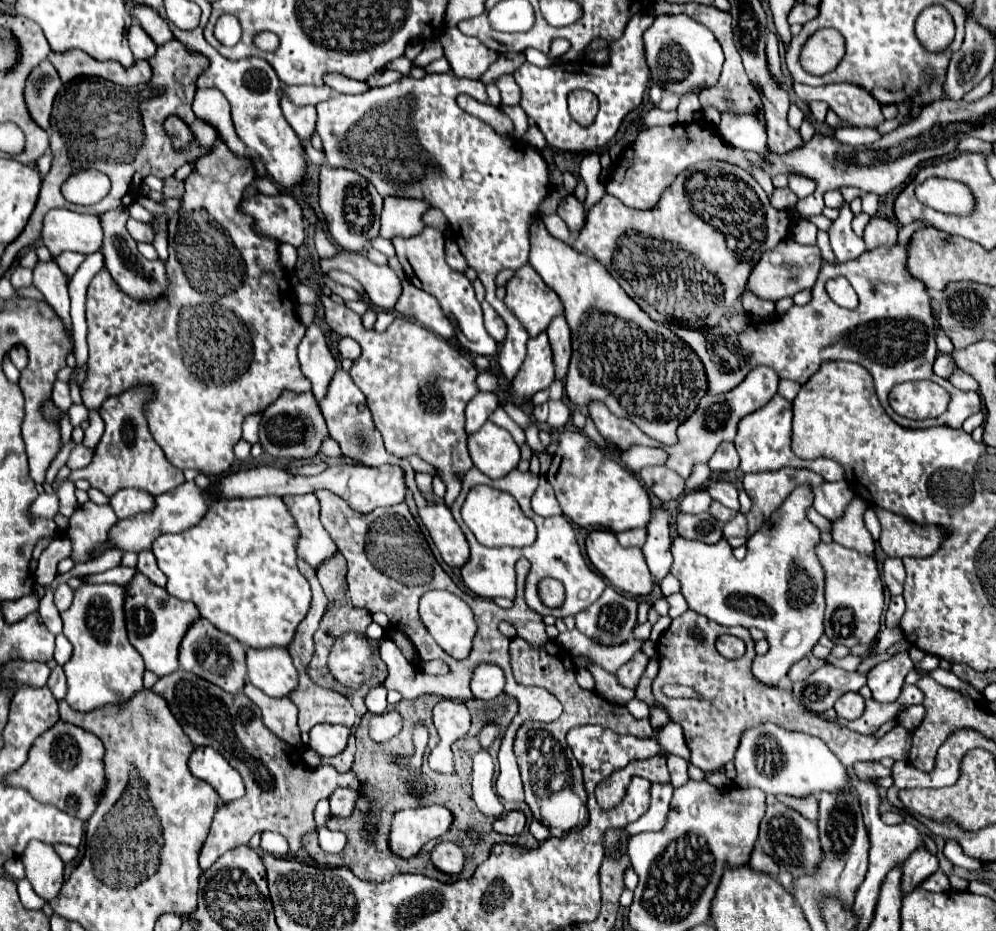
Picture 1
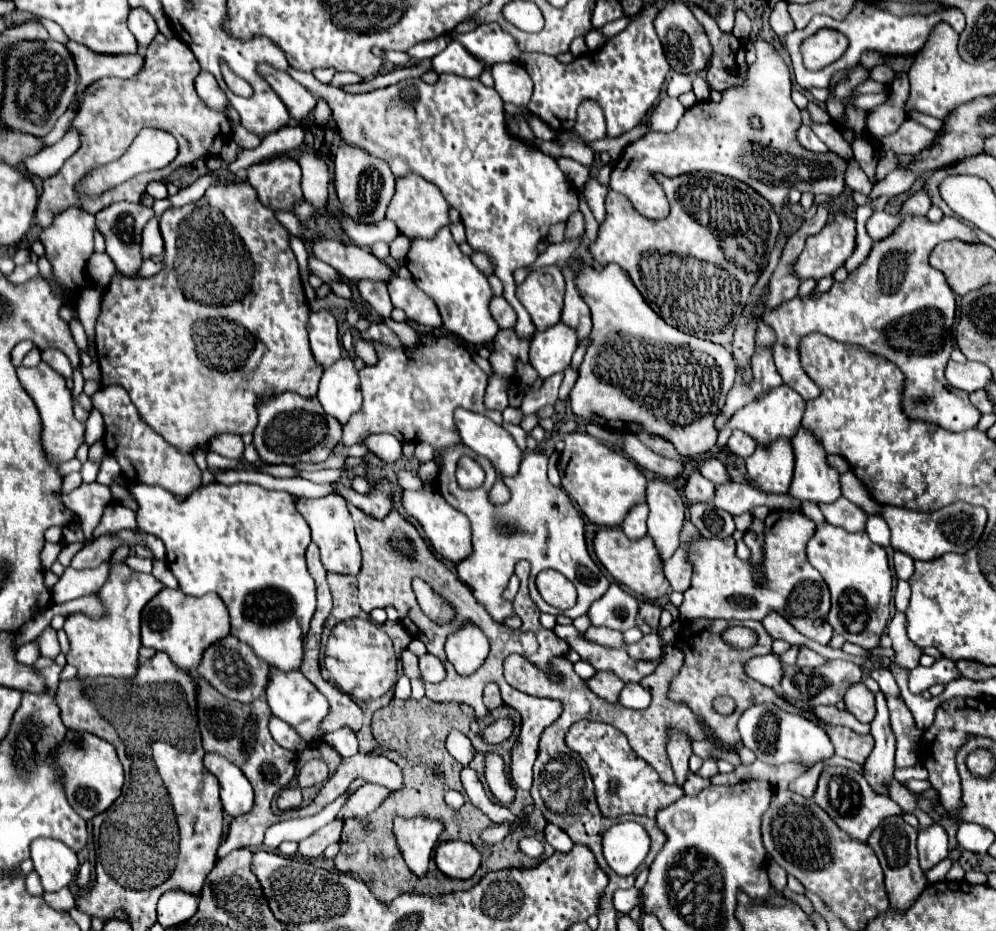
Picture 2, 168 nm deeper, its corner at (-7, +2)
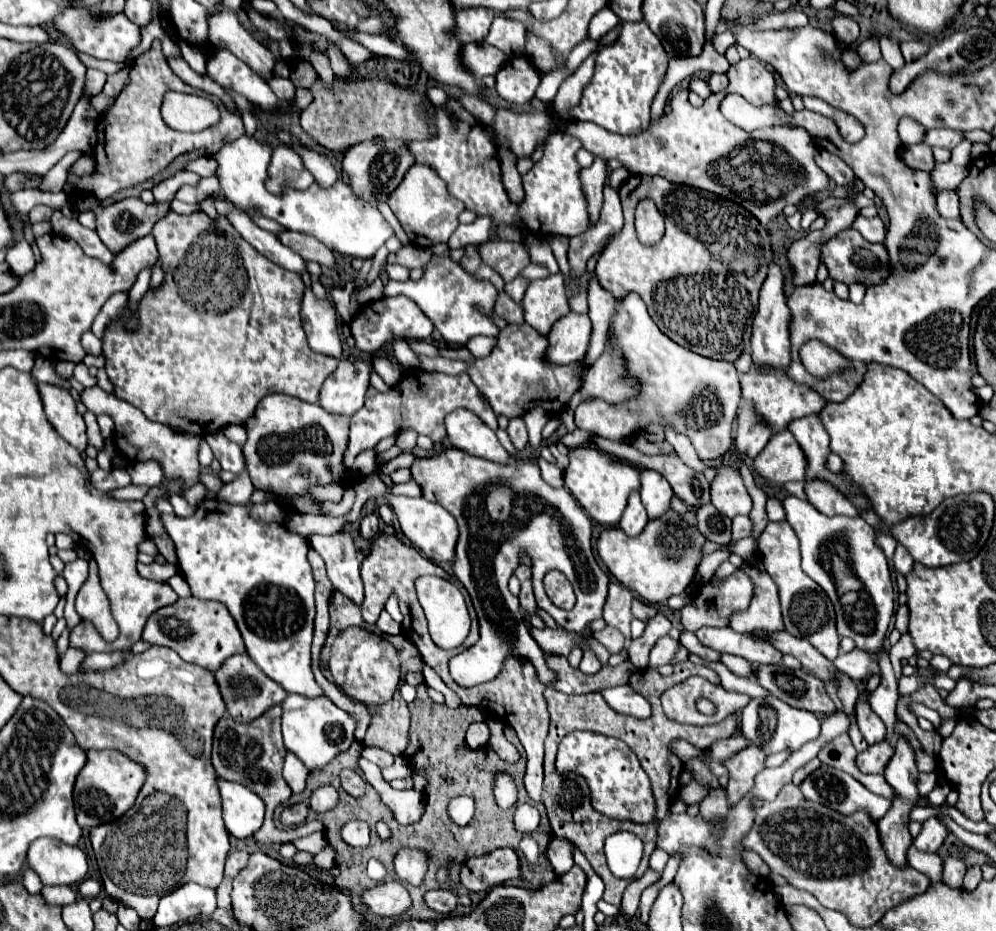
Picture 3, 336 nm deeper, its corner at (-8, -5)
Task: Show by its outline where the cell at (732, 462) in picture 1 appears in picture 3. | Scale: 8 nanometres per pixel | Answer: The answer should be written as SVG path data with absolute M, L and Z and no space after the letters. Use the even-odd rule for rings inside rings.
M751 401L743 403L743 407L739 411L735 433L737 433L735 447L745 459L755 459L763 451L767 441L771 439L771 431L767 431L767 427L763 427L763 423L759 423L759 415L755 415L755 411L751 411Z

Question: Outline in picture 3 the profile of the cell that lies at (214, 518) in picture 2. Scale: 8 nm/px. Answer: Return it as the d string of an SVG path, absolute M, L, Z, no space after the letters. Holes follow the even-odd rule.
M207 499L197 507L193 517L163 515L163 523L177 547L177 559L185 581L191 587L193 597L215 599L229 607L237 627L243 635L249 657L265 671L273 681L285 687L287 693L303 697L321 697L323 689L311 671L311 639L313 639L313 575L307 561L307 539L293 535L287 527L271 523L263 525L249 517L243 505L229 505L219 499Z

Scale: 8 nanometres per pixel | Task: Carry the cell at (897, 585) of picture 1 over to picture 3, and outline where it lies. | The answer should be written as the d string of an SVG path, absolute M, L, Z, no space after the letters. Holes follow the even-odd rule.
M897 543L895 555L893 555L893 567L897 573L903 573L903 575L907 575L913 569L913 557L901 543Z

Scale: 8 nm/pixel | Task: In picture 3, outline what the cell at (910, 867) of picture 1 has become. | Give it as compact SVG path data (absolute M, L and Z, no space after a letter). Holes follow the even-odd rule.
M931 817L923 823L923 829L919 833L919 837L915 837L913 845L919 849L919 851L931 851L931 853L937 853L937 849L943 845L947 837L947 829L945 825L939 821L939 817Z

